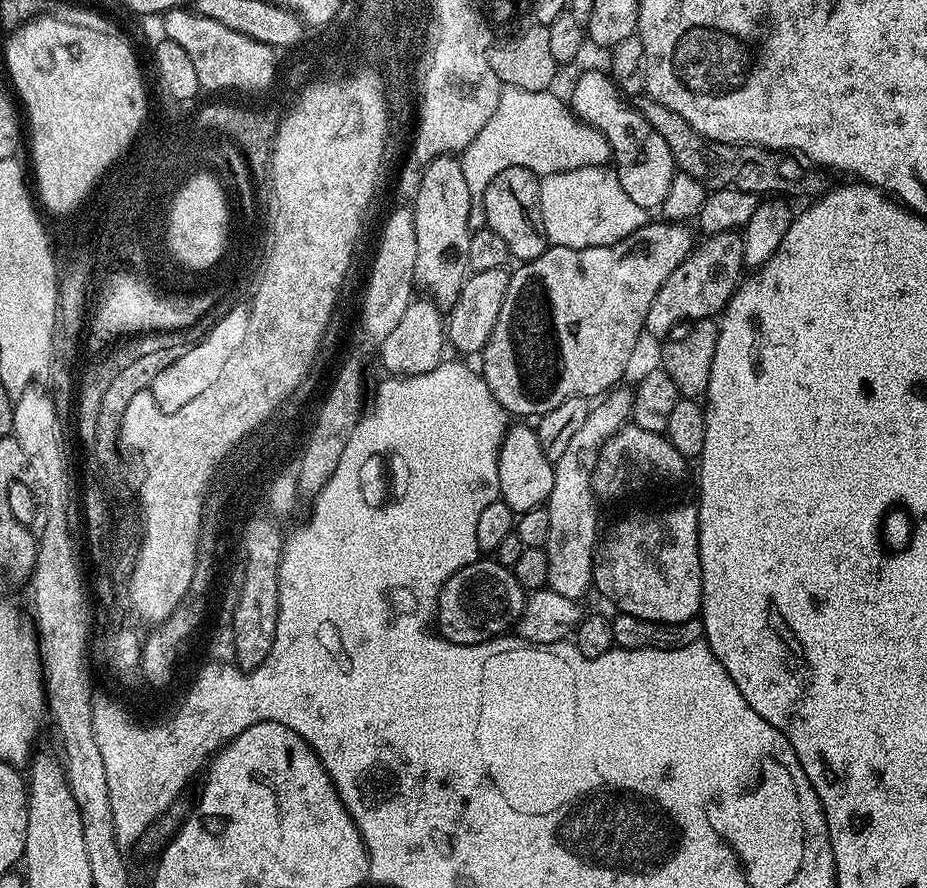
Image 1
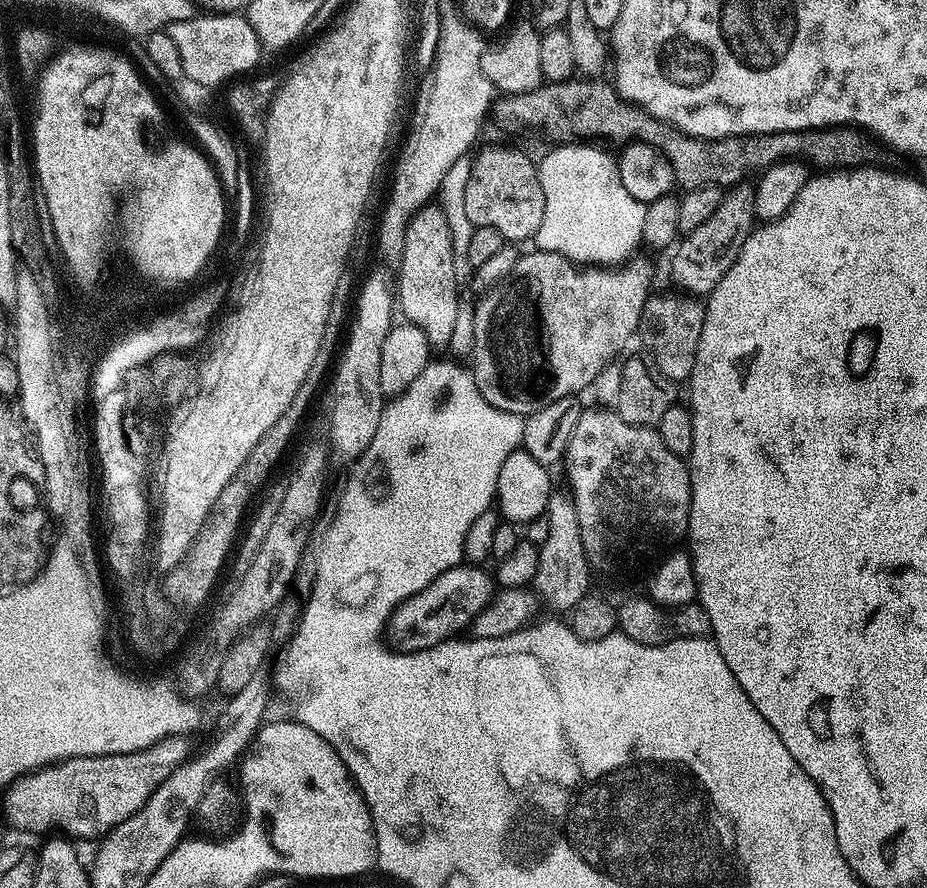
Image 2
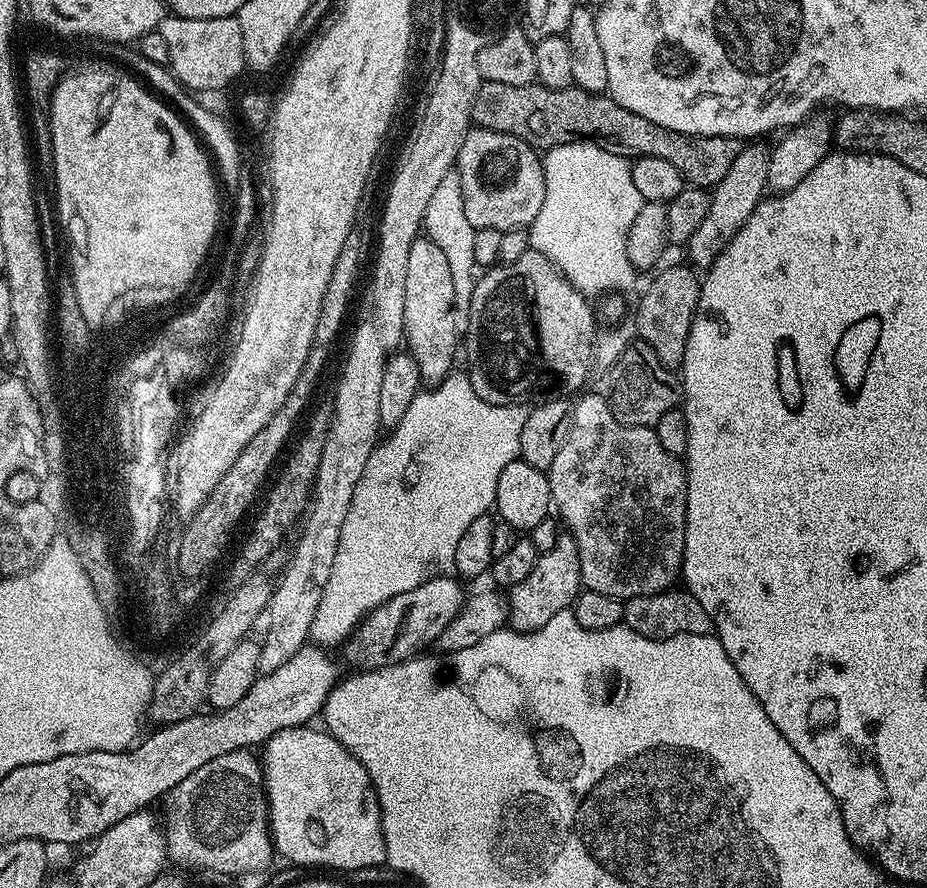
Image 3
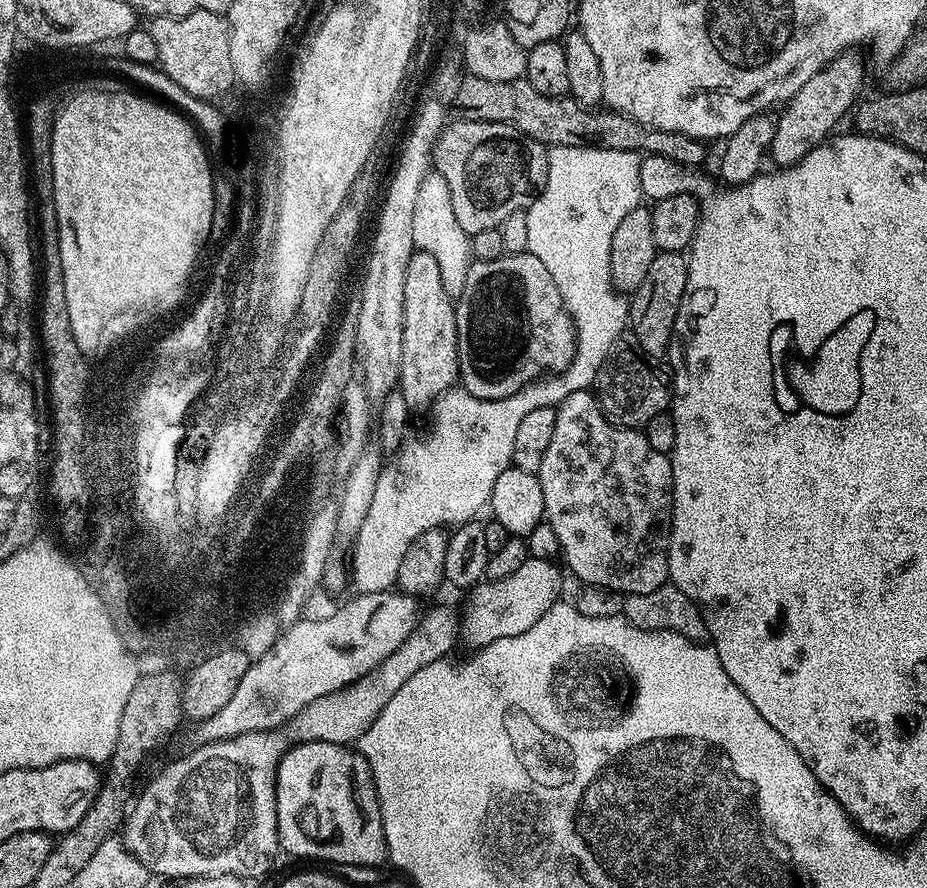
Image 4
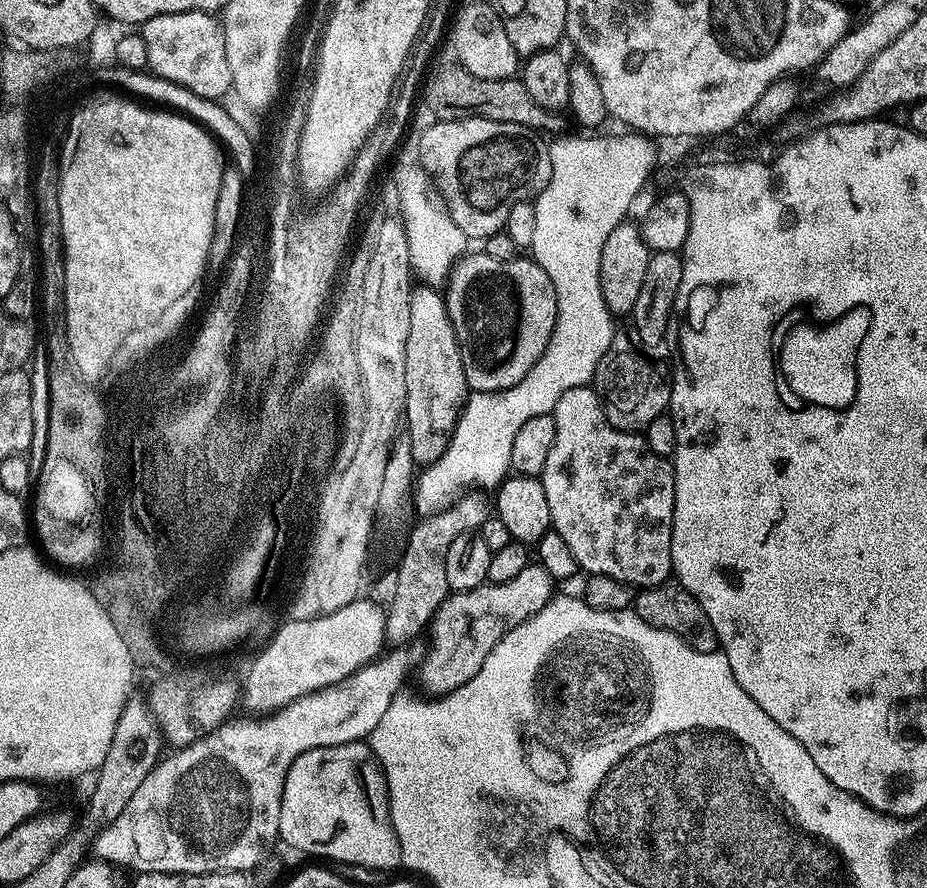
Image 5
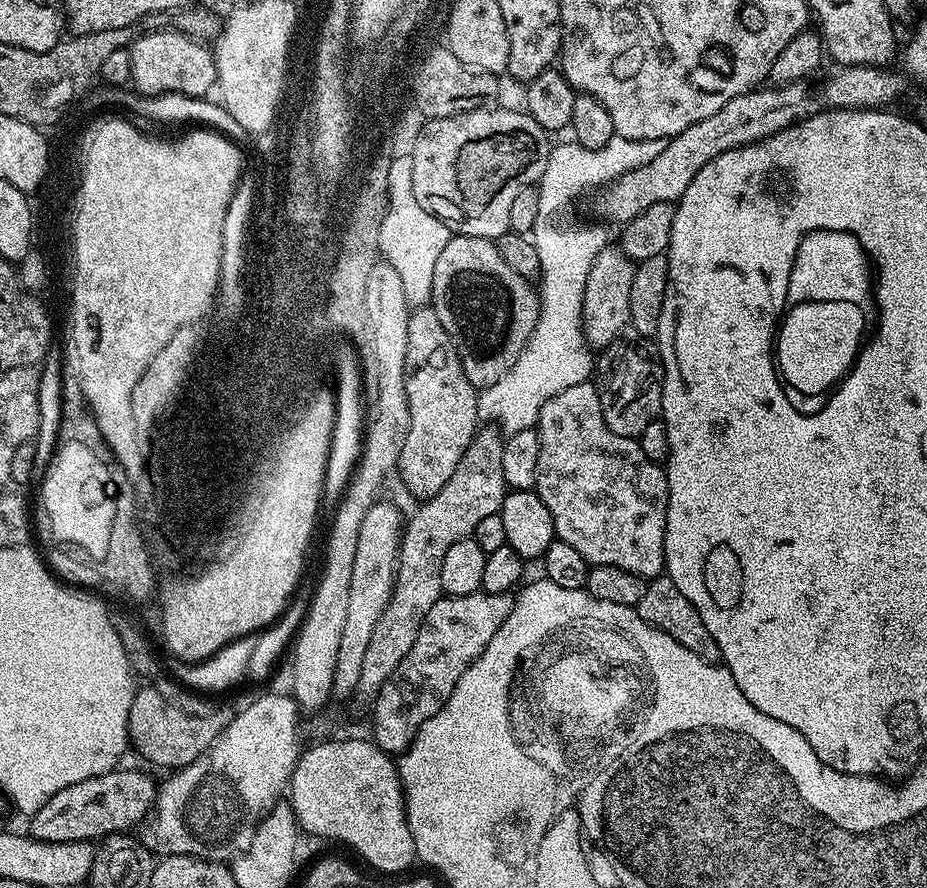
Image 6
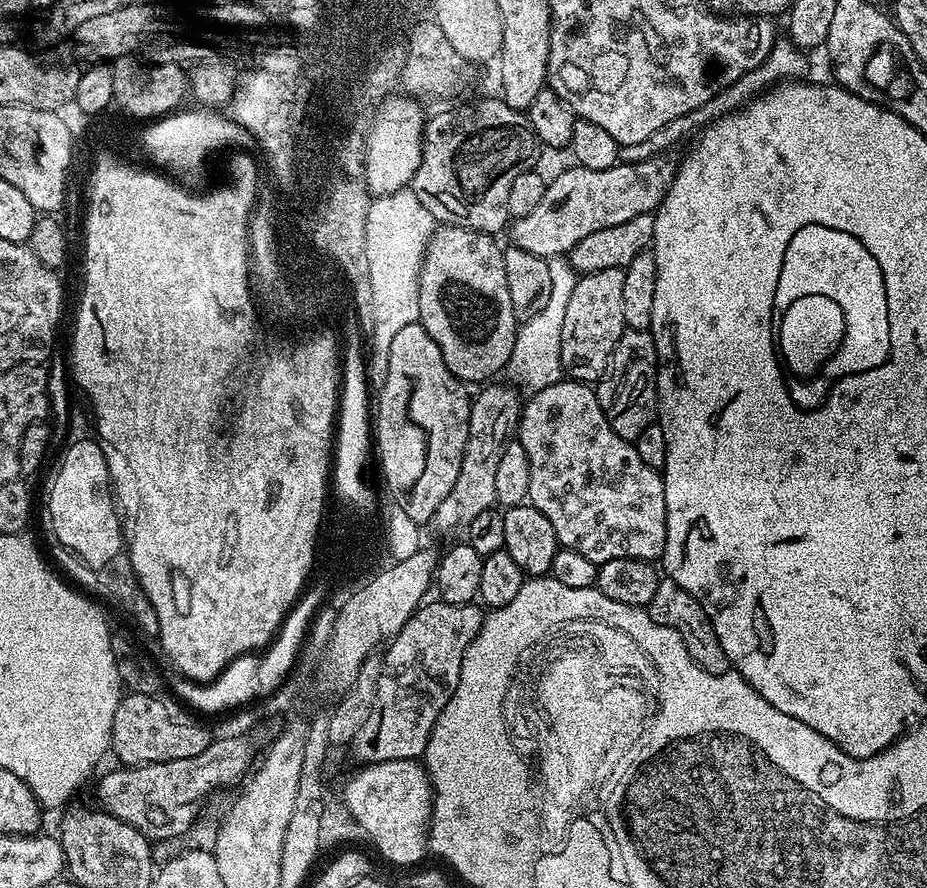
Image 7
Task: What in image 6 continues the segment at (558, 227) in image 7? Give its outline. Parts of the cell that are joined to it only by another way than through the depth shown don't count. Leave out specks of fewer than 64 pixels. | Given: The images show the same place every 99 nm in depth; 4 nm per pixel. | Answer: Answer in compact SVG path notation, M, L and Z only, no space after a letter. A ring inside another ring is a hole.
M866 64L832 66L829 72L821 71L807 80L761 86L738 98L730 98L718 114L702 118L702 122L694 122L694 126L671 137L666 150L662 150L654 162L646 162L646 166L638 166L638 170L630 170L612 183L603 185L599 193L600 212L608 220L617 220L617 225L629 224L649 206L679 201L680 196L686 194L686 186L694 182L694 174L698 174L706 162L718 158L718 154L726 154L726 150L765 140L800 120L819 112L831 112L834 108L883 109L891 105L888 103L900 92L899 82L888 71L884 66L869 68Z

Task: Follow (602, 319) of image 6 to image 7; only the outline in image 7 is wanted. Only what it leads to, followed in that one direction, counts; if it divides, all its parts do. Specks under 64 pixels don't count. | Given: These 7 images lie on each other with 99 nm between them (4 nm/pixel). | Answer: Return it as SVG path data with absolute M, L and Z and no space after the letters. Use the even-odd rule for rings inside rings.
M624 269L594 270L585 272L566 302L566 322L562 322L562 366L571 379L581 382L596 382L603 376L612 357L618 338L626 330L622 318L622 282Z

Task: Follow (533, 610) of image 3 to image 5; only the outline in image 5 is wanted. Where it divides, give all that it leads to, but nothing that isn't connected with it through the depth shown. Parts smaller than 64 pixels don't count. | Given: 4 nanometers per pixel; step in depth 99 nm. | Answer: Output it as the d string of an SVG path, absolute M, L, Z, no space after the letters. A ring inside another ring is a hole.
M532 562L529 563L526 570L520 571L515 578L510 578L510 582L502 582L501 584L485 582L474 590L452 592L448 595L442 602L442 606L438 606L438 610L432 616L431 625L426 632L426 637L428 636L428 649L425 650L424 657L421 660L419 657L418 660L420 684L428 691L425 693L429 697L439 698L467 686L470 678L474 678L474 674L478 674L486 654L490 654L490 650L494 650L496 643L510 629L518 626L522 621L540 610L542 606L548 604L554 594L552 587L554 587L552 576L546 574L546 570L541 568L539 563Z

